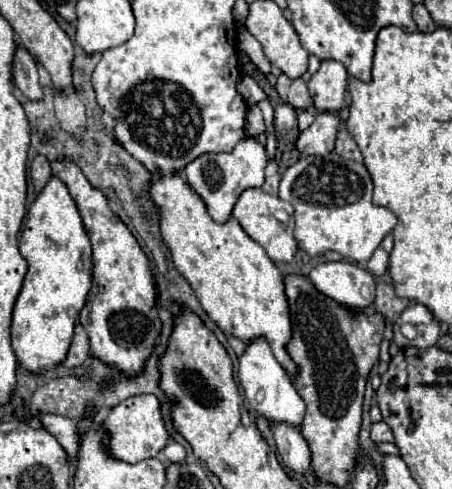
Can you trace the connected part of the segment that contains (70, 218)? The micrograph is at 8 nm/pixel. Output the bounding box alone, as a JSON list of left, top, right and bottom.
[11,178,91,372]

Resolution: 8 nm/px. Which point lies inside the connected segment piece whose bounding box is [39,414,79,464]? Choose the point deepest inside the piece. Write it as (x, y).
(64, 429)

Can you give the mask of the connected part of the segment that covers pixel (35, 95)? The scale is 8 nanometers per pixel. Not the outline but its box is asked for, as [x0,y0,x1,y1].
[11,46,43,100]

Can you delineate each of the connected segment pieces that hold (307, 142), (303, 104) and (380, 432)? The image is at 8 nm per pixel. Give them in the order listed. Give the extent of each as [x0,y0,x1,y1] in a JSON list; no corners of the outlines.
[[295,112,339,156],[275,74,313,110],[371,422,395,442]]

